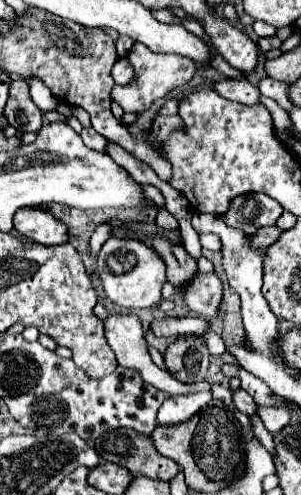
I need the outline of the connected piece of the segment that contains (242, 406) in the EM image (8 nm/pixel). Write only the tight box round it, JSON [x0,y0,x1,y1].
[234,389,258,415]

